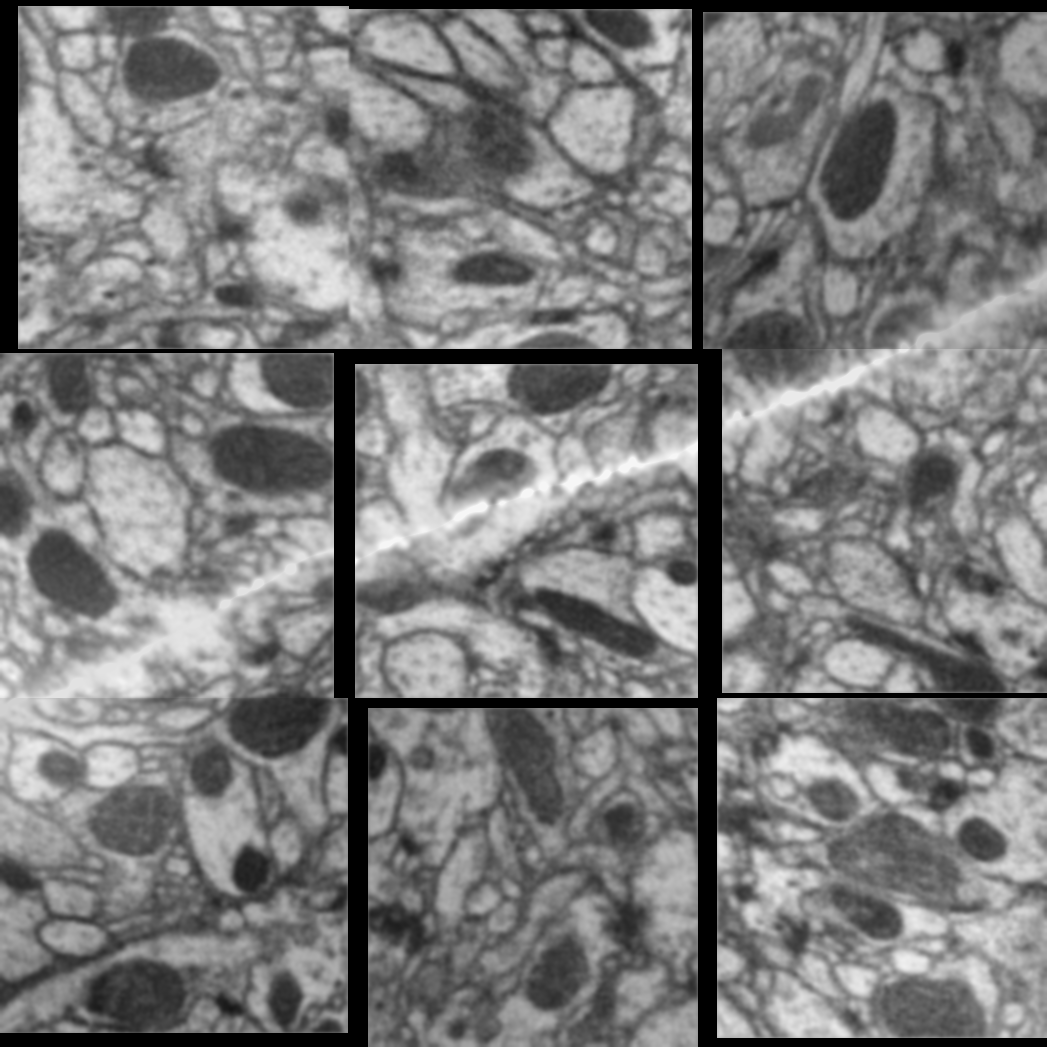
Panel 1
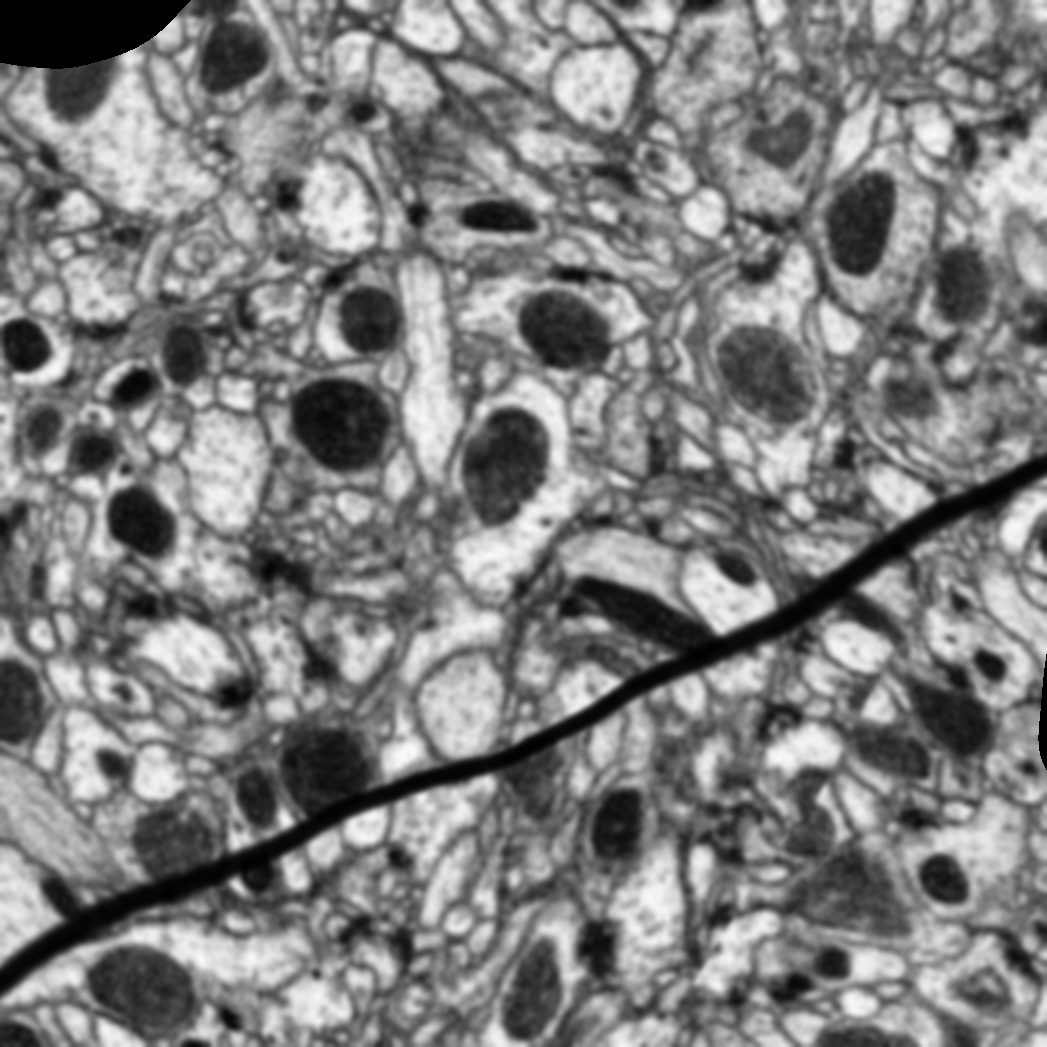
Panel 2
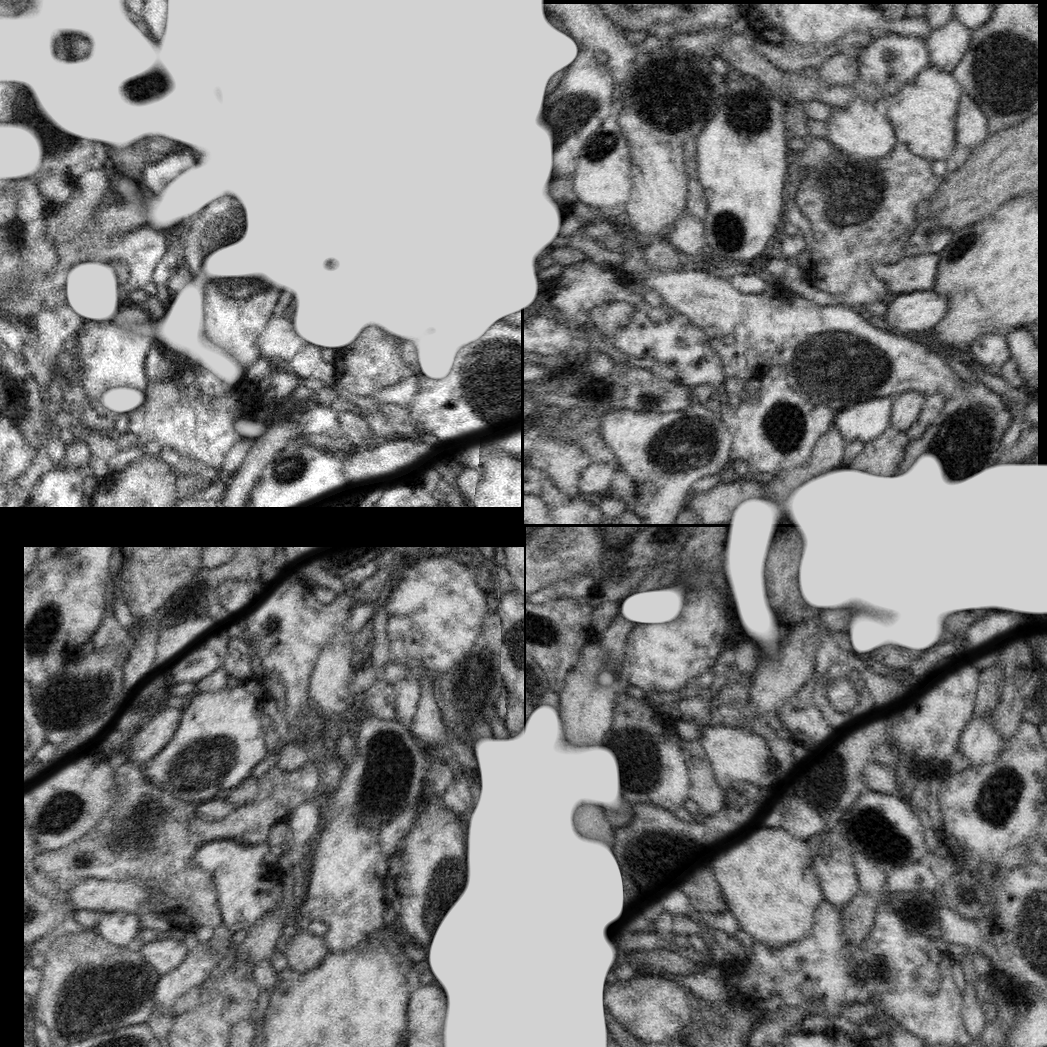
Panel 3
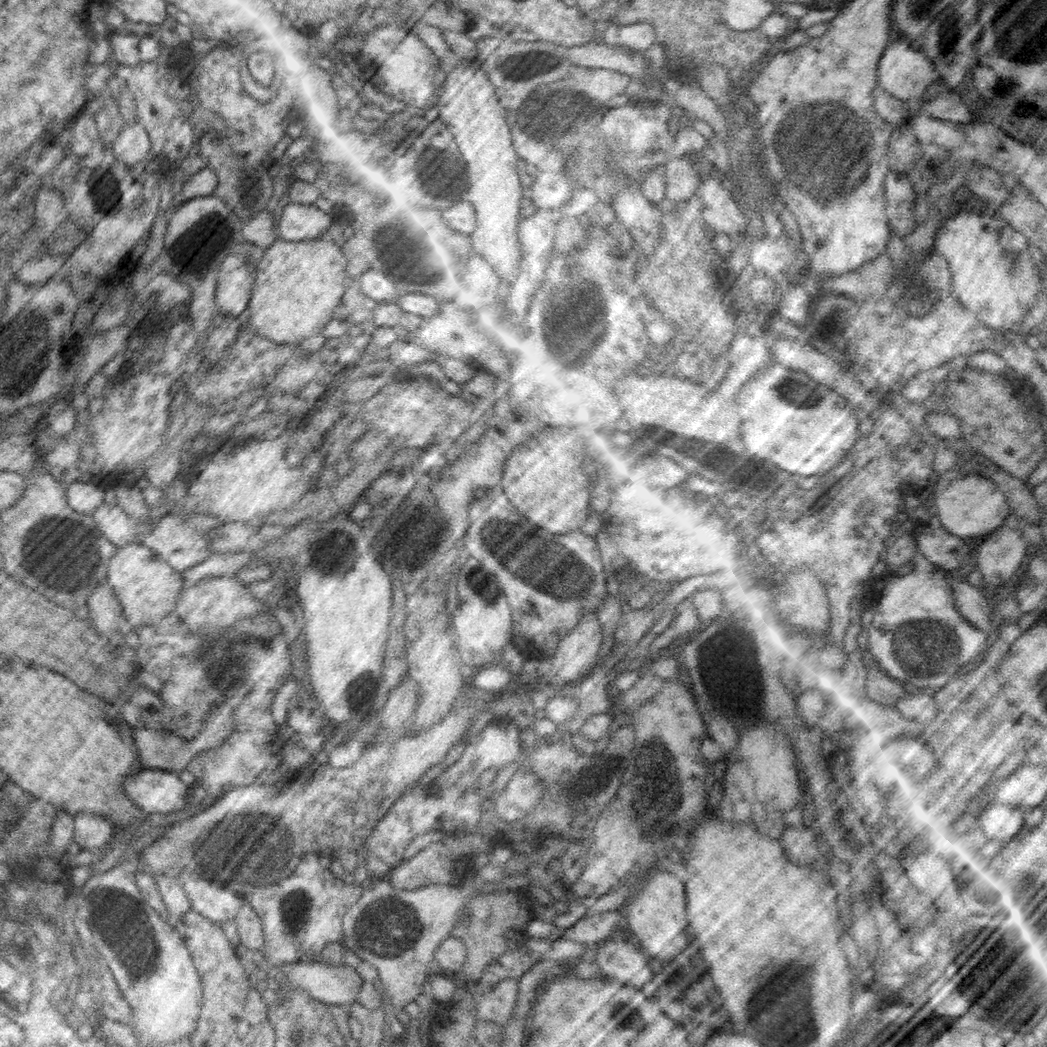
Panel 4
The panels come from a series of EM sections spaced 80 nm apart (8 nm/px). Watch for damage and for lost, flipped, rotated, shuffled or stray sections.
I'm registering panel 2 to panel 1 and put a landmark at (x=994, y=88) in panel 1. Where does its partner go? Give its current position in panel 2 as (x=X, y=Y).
(x=1004, y=193)

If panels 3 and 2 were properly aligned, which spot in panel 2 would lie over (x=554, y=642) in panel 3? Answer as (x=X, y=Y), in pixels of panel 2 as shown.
(x=457, y=224)

